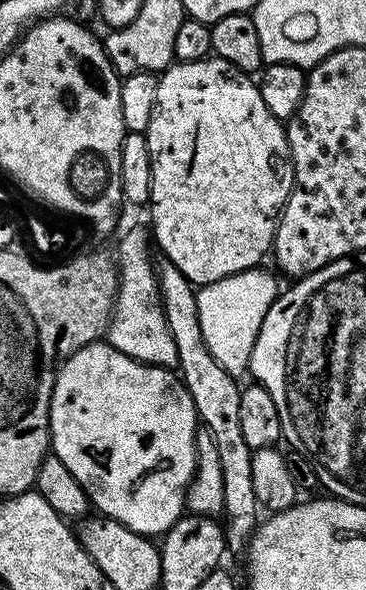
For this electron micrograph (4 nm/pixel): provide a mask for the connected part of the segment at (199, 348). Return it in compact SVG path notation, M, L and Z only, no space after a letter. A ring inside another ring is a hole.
M161 252L152 258L154 276L158 288L158 297L162 314L166 317L172 340L176 340L177 369L182 370L180 381L192 396L198 413L199 423L210 433L216 443L216 452L220 456L220 472L224 472L224 529L226 532L226 549L232 555L241 555L245 551L250 535L259 525L260 507L252 488L252 460L255 451L248 448L240 429L240 396L243 387L239 379L230 375L213 358L205 344L201 332L200 316L197 314L197 293L195 287Z

